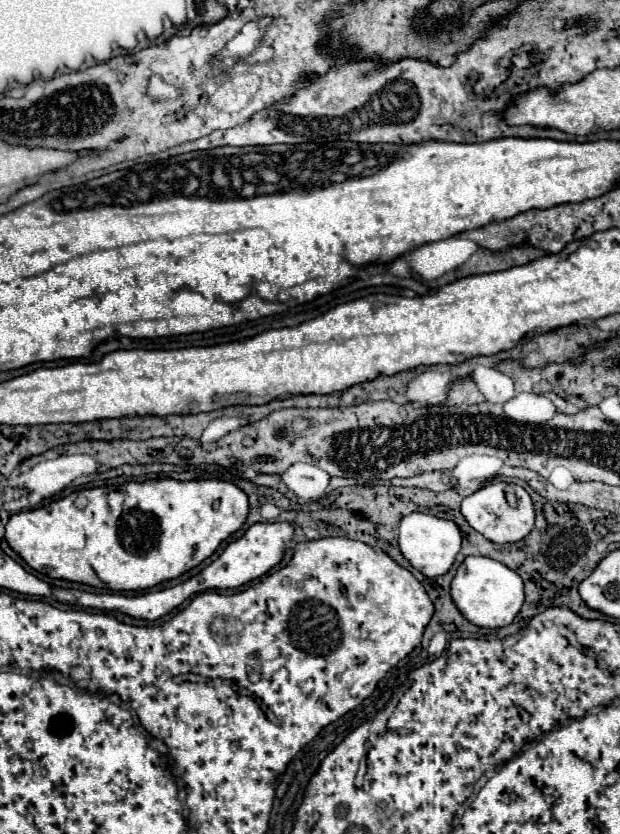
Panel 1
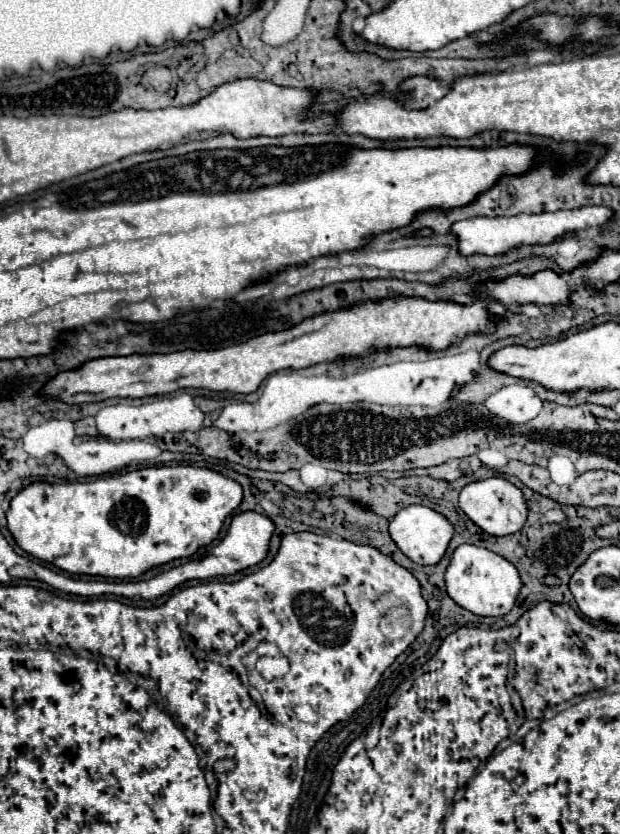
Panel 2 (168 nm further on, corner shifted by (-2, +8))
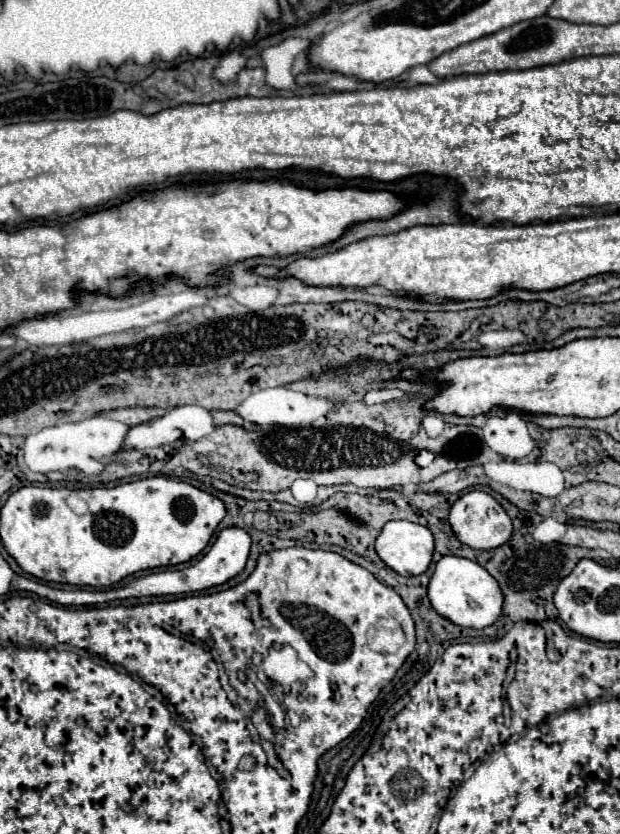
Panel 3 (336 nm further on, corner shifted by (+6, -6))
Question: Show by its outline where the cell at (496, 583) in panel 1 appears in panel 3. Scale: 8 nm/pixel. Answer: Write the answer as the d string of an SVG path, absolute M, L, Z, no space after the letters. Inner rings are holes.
M443 556L437 562L427 592L437 614L465 628L487 628L499 618L503 610L503 592L497 580L477 562L461 556Z

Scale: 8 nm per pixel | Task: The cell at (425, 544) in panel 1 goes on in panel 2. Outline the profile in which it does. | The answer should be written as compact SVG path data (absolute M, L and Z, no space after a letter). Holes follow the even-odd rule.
M407 506L403 510L399 510L393 520L389 522L389 536L393 538L393 542L399 546L399 550L411 558L415 564L437 564L451 538L453 538L453 526L449 524L449 520L445 516L441 516L439 512L427 508L427 506Z

